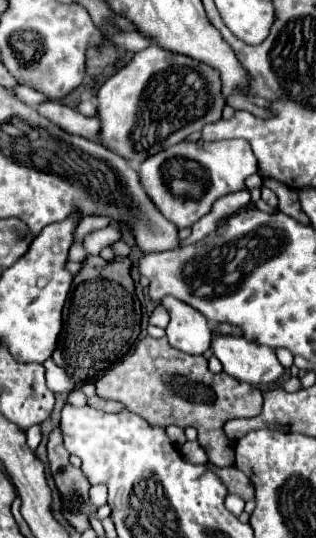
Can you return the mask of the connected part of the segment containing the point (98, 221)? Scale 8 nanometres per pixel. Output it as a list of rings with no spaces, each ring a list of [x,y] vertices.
[[[89,216],[89,218],[85,218],[85,220],[77,226],[77,230],[75,230],[75,242],[83,242],[83,238],[85,238],[87,234],[91,234],[91,232],[95,232],[95,230],[99,230],[99,228],[105,228],[109,222],[111,222],[111,220],[109,220],[109,218],[103,218],[103,216]]]

